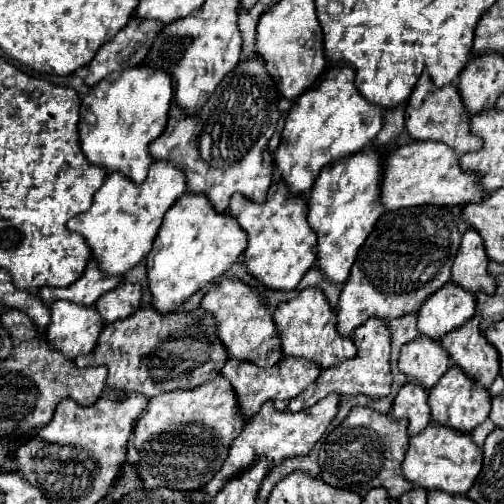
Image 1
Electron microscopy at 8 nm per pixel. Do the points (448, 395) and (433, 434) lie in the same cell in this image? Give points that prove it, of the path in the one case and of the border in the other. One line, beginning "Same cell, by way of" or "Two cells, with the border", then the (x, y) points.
Two cells, with the border (431, 421), (435, 421), (436, 423), (442, 423), (442, 425), (447, 425), (448, 427), (456, 429), (456, 431), (460, 431), (460, 433), (471, 433)

